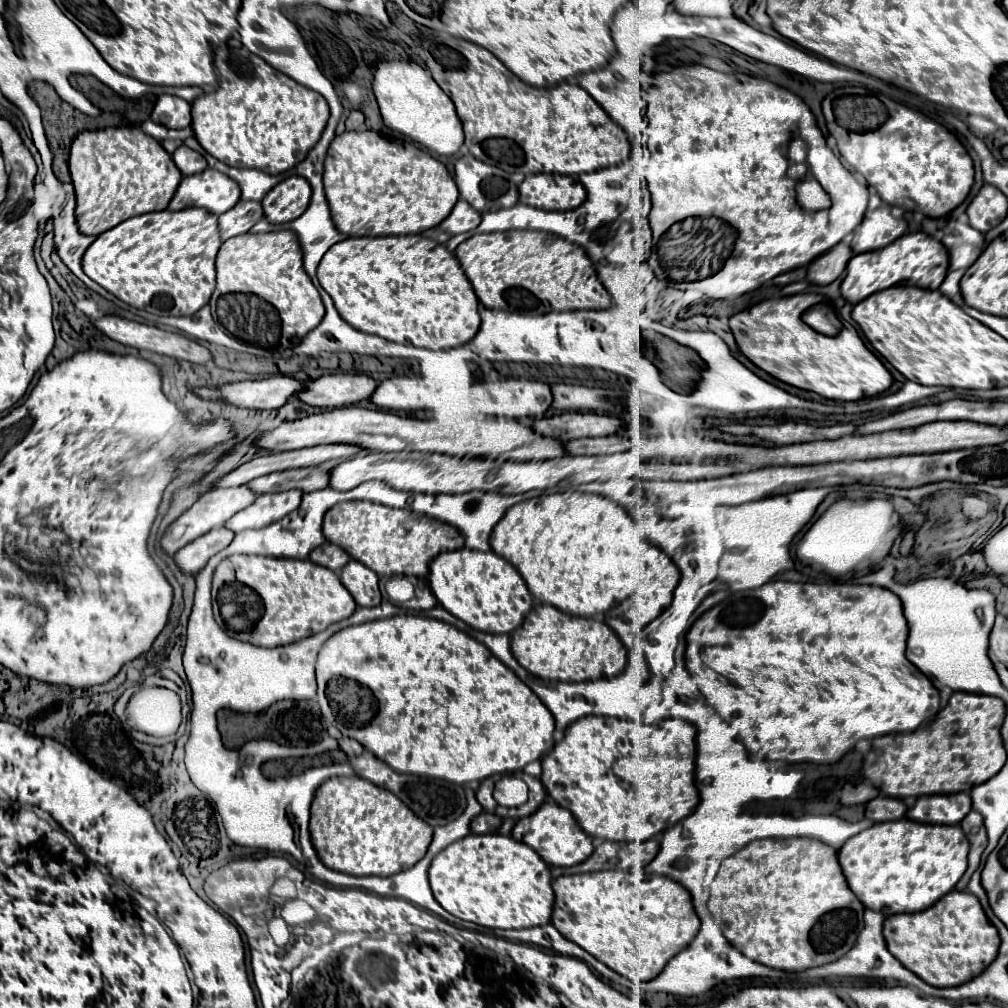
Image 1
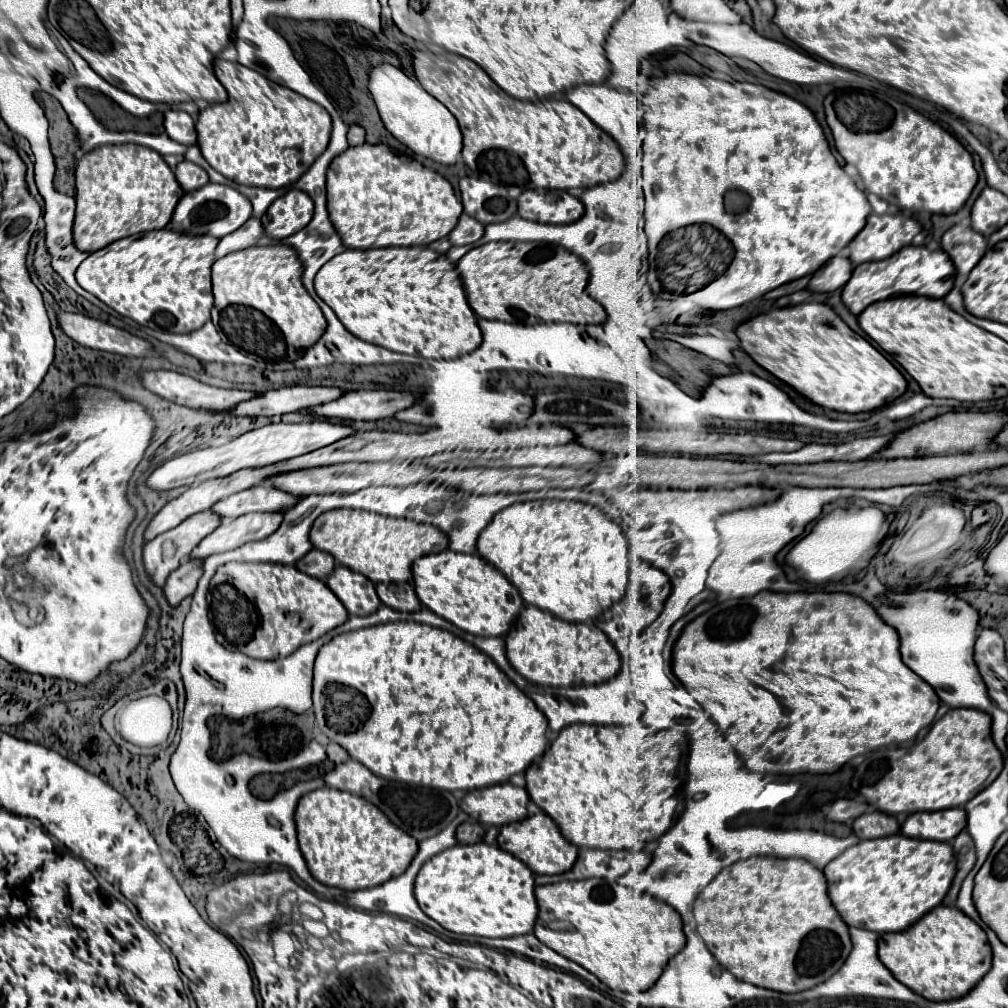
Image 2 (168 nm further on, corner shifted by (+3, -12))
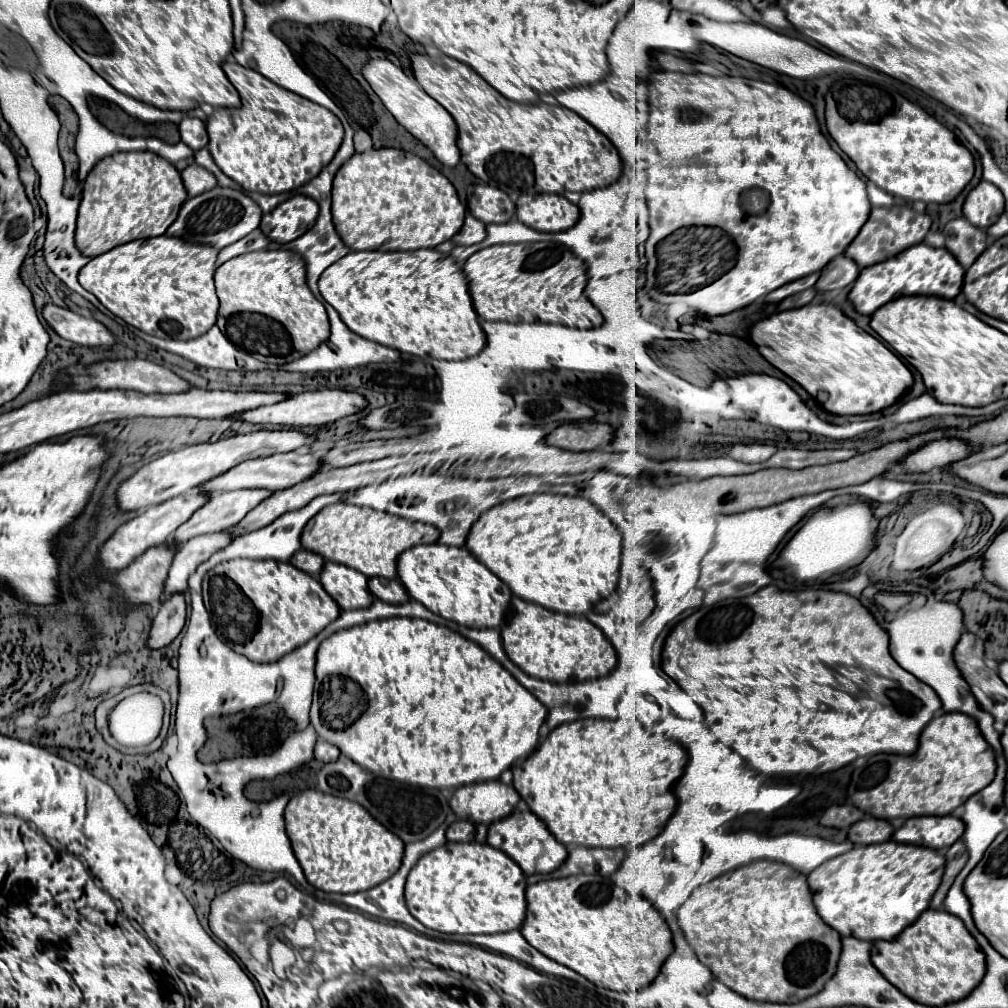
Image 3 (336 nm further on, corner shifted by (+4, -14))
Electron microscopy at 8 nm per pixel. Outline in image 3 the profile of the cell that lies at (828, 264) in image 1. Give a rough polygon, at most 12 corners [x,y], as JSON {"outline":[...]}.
{"outline":[[835,257],[815,285],[817,291],[843,289],[859,275],[849,257]]}

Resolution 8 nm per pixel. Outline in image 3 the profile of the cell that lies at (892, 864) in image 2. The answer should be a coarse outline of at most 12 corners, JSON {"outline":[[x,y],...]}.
{"outline":[[853,847],[807,875],[841,937],[895,939],[929,907],[945,859]]}

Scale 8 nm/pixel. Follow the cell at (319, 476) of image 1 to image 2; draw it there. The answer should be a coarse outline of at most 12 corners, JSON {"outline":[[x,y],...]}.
{"outline":[[256,485],[212,507],[224,519],[282,511],[302,497]]}

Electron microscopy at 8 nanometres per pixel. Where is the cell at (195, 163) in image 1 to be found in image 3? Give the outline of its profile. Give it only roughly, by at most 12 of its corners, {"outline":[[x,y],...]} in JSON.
{"outline":[[189,165],[183,185],[189,197],[217,185],[213,173],[201,165]]}

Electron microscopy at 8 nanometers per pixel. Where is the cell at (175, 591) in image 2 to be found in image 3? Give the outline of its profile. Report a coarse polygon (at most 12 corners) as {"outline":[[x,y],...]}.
{"outline":[[183,595],[167,597],[151,623],[149,649],[173,643],[185,625]]}

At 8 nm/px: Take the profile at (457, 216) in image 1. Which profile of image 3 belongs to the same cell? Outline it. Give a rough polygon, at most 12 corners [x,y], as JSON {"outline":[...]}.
{"outline":[[473,215],[465,223],[453,243],[475,245],[485,237],[485,223]]}

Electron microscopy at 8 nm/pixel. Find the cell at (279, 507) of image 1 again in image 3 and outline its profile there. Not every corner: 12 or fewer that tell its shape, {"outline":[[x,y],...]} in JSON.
{"outline":[[223,533],[189,539],[173,557],[165,597],[187,591],[199,563],[231,543]]}

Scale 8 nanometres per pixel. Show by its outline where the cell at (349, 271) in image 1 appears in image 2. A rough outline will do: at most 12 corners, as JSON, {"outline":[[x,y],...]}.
{"outline":[[346,249],[314,289],[352,335],[426,359],[482,343],[454,263]]}

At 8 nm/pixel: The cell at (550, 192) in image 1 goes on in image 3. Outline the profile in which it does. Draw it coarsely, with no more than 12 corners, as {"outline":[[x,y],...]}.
{"outline":[[521,195],[521,223],[543,233],[573,227],[579,207],[563,195]]}

